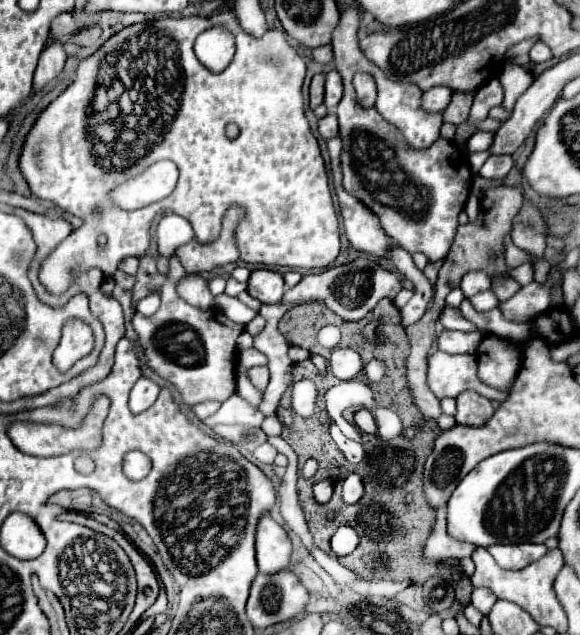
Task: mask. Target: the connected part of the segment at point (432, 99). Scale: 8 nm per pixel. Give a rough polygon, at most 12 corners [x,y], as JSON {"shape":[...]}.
{"shape":[[446,86],[422,94],[422,110],[442,112],[452,98]]}

